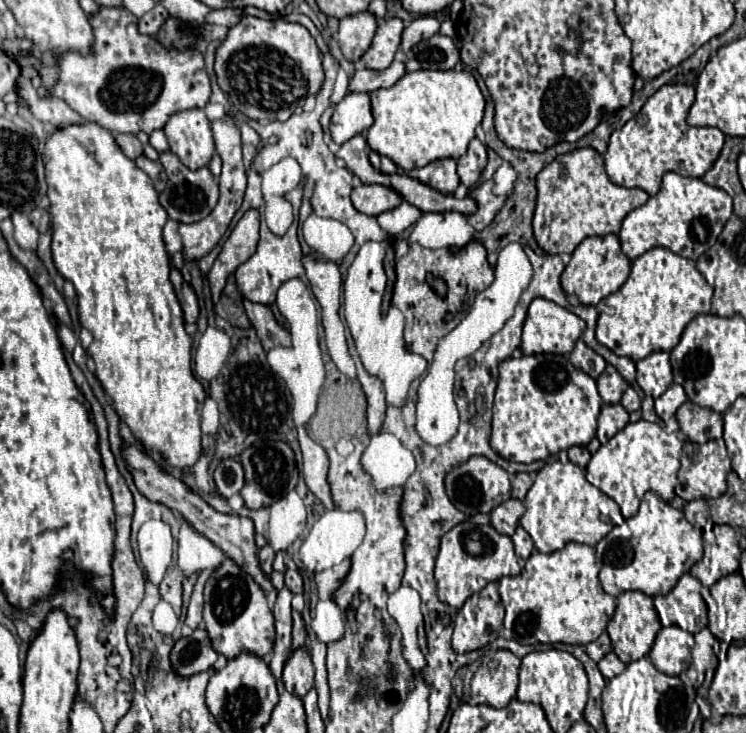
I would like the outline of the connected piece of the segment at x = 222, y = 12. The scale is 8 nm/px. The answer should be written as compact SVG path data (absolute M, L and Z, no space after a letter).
M218 9L218 11L210 11L204 21L210 25L226 25L226 27L234 27L242 17L240 9Z

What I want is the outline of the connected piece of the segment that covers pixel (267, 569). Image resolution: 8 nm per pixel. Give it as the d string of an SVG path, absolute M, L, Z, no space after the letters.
M266 545L266 547L260 549L258 559L260 559L260 567L262 567L262 571L264 571L266 575L270 575L270 573L272 573L272 561L274 561L274 551L270 549L270 545Z

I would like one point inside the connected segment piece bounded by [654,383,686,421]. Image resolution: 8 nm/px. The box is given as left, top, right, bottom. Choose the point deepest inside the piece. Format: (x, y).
(666, 405)

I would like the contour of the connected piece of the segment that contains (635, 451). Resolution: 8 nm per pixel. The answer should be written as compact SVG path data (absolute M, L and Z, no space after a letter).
M640 419L636 423L628 423L592 455L586 467L586 479L614 499L622 515L628 519L636 515L638 503L646 491L654 491L660 499L672 501L676 473L680 469L680 453L682 439L676 433L666 433L660 425Z

